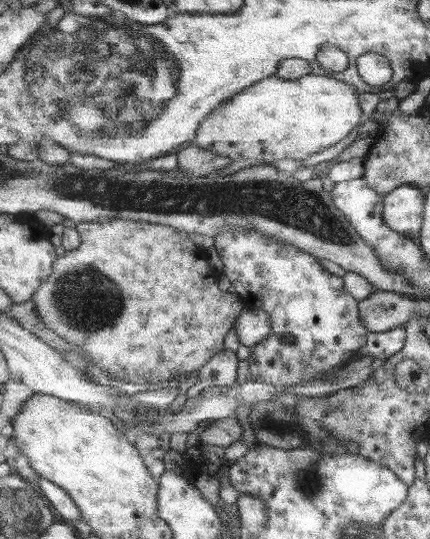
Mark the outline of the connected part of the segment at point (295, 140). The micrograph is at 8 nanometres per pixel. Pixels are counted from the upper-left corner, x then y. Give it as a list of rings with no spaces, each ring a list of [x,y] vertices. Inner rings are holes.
[[[328,73],[309,75],[299,80],[285,80],[273,75],[259,84],[247,87],[243,94],[225,100],[205,120],[198,132],[196,141],[202,148],[213,150],[222,156],[233,158],[234,162],[241,160],[263,160],[262,164],[271,164],[276,160],[295,159],[299,163],[325,149],[343,142],[351,132],[364,122],[364,109],[359,99],[359,89],[355,85],[331,77]]]

